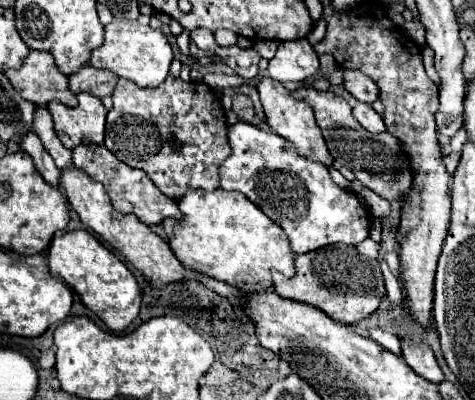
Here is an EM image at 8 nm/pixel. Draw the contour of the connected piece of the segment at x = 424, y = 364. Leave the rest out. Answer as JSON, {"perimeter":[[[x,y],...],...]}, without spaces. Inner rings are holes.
{"perimeter":[[[407,340],[401,342],[401,348],[403,348],[405,362],[409,364],[409,368],[415,374],[419,374],[421,378],[425,378],[433,384],[441,384],[441,380],[445,380],[439,364],[435,360],[435,354],[429,348],[415,348]]]}

